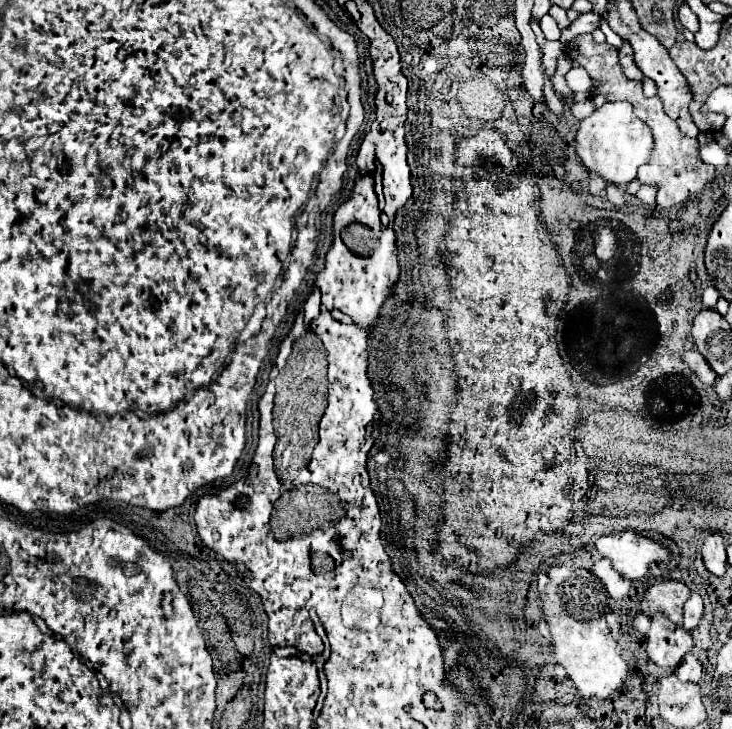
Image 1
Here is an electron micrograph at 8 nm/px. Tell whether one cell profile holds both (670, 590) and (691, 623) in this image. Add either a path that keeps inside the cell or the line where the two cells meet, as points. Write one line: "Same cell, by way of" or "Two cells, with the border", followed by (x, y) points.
Two cells, with the border (683, 625), (684, 606)

